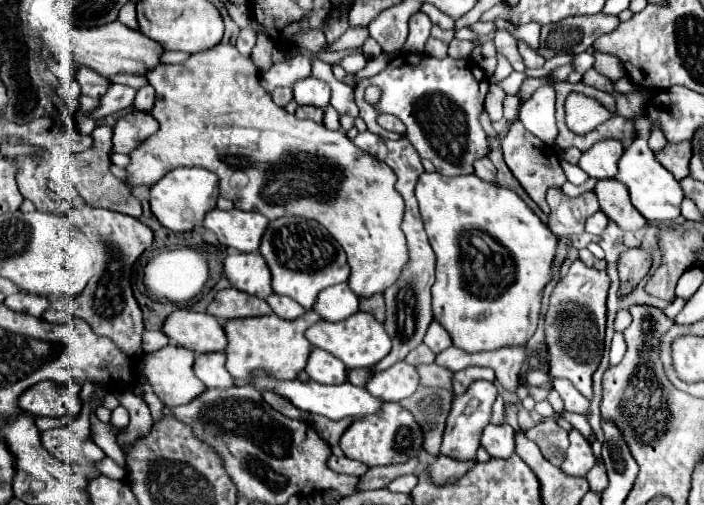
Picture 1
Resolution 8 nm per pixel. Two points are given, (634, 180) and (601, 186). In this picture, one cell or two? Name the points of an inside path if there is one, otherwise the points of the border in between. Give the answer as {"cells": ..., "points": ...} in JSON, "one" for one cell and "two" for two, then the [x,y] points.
{"cells":"two","points":[[616,178],[628,188],[631,203],[647,219],[647,222]]}

